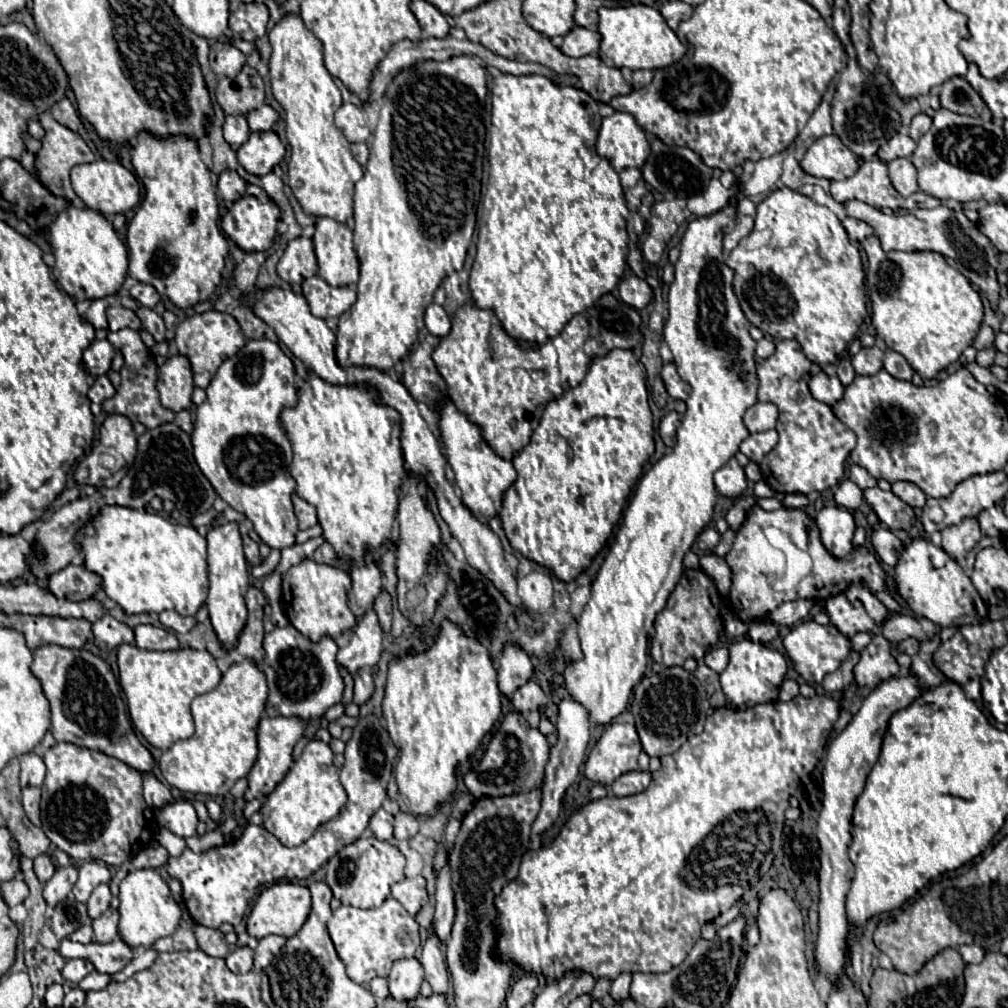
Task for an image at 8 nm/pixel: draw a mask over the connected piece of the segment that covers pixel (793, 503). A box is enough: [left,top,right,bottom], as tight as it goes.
[781,493,813,509]

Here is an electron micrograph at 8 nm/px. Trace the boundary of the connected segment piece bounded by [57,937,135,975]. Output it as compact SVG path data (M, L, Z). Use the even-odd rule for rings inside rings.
M121 937L109 941L109 943L73 943L69 939L63 939L59 945L59 955L65 959L87 959L95 965L101 973L119 973L127 963L131 963L135 949L131 949Z

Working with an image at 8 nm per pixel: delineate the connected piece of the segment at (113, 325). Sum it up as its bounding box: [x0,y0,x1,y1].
[107,307,141,331]

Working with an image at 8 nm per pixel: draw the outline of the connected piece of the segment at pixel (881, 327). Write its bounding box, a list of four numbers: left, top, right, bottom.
[861,237,983,381]

